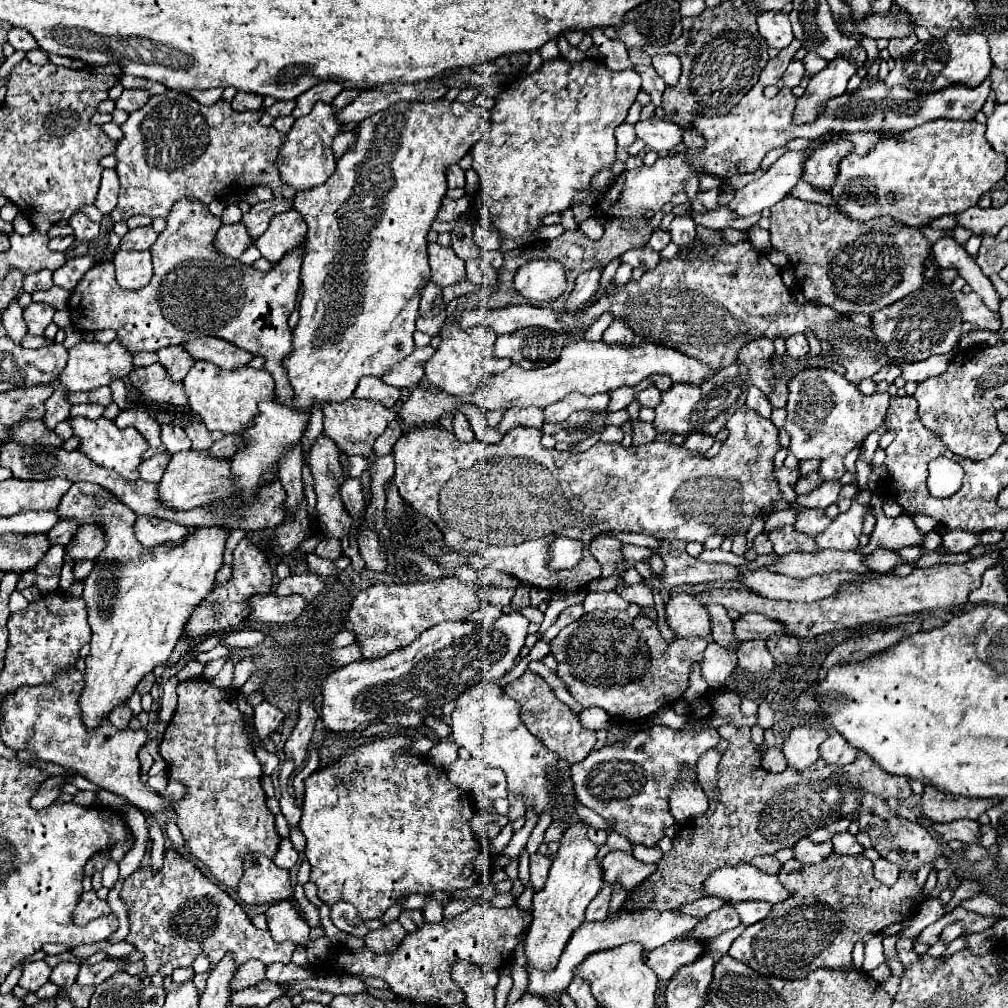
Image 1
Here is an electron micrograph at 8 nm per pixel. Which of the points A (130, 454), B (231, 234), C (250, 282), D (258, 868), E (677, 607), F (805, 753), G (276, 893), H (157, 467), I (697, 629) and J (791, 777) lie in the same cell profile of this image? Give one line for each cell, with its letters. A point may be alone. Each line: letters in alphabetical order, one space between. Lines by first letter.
A
B
C
D G
E I
F
H
J

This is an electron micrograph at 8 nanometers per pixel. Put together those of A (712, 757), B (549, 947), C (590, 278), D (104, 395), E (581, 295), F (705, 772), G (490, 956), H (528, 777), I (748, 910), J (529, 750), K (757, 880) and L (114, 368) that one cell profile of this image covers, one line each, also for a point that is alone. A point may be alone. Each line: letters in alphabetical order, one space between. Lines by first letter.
A F
B
C E
D
G
H J
I
K
L

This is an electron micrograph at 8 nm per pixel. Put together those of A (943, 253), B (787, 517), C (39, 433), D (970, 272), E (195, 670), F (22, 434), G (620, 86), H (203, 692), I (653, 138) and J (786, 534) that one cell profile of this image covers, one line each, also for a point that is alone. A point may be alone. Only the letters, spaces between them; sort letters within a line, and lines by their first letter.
A D
B
C F
E
G
H
I
J

